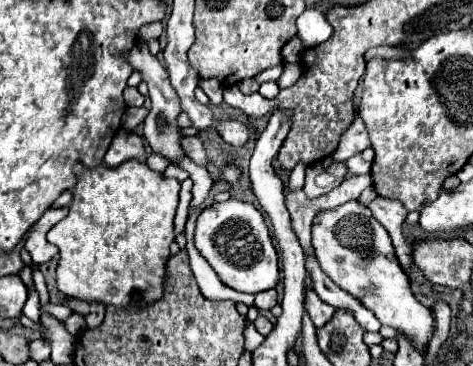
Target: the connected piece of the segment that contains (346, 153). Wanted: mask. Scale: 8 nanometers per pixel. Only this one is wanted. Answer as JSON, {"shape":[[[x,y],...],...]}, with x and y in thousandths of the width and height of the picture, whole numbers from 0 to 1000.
{"shape":[[[751,311],[746,333],[738,339],[738,350],[721,366],[717,404],[708,410],[704,437],[708,437],[708,443],[729,443],[729,437],[738,437],[742,426],[767,415],[772,404],[780,404],[780,377],[776,377],[776,361],[772,361],[772,339],[767,339],[767,328]]]}

